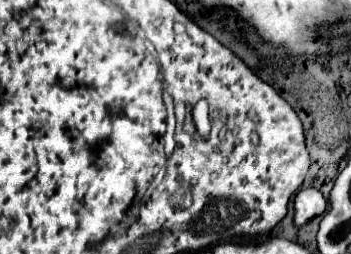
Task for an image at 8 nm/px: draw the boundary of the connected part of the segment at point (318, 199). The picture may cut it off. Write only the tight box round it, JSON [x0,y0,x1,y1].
[293,188,327,228]

